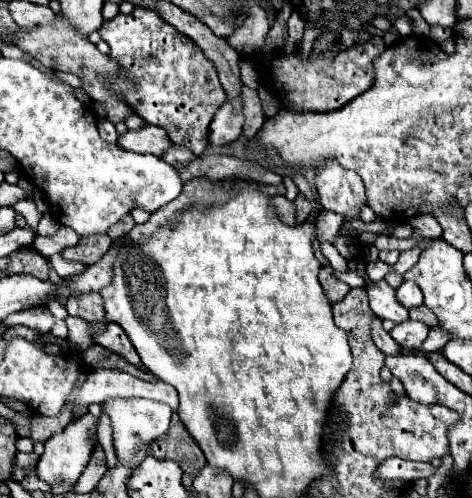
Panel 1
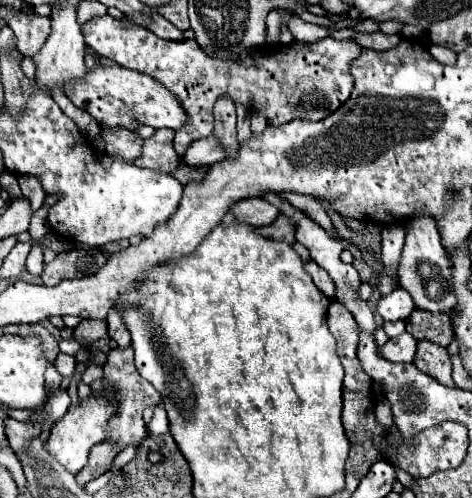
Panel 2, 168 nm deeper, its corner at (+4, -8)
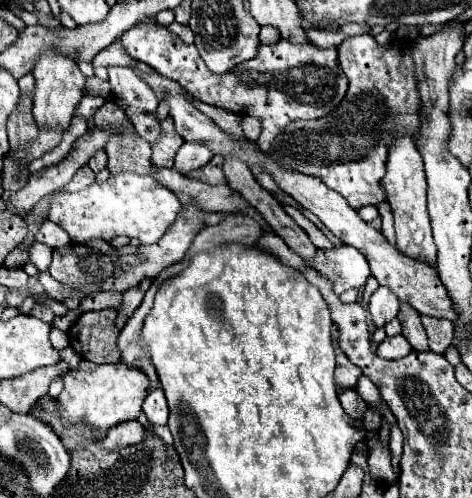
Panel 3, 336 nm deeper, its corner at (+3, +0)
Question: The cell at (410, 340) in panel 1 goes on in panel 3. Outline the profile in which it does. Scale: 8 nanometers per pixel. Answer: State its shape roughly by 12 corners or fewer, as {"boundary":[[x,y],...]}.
{"boundary":[[402,334],[378,344],[384,360],[400,360],[412,346]]}

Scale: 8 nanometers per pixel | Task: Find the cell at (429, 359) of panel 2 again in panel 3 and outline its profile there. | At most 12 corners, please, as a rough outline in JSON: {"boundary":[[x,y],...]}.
{"boundary":[[400,302],[396,316],[414,350],[428,350],[420,314]]}

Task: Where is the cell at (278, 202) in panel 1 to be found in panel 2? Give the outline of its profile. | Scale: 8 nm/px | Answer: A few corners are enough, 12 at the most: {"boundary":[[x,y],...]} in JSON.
{"boundary":[[247,198],[231,206],[237,220],[269,226],[279,208],[265,198]]}

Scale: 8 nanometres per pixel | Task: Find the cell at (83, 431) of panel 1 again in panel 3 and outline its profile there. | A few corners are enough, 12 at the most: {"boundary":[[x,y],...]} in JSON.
{"boundary":[[80,360],[58,396],[70,450],[136,420],[144,372]]}

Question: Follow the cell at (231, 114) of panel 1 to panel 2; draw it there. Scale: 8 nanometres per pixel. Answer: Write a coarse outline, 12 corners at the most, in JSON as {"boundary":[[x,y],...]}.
{"boundary":[[215,136],[195,140],[183,162],[211,166],[225,160]]}

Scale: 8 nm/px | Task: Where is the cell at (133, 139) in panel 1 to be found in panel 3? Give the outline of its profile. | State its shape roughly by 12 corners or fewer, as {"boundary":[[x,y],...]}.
{"boundary":[[172,116],[162,120],[164,136],[152,144],[152,164],[172,168],[184,140]]}

